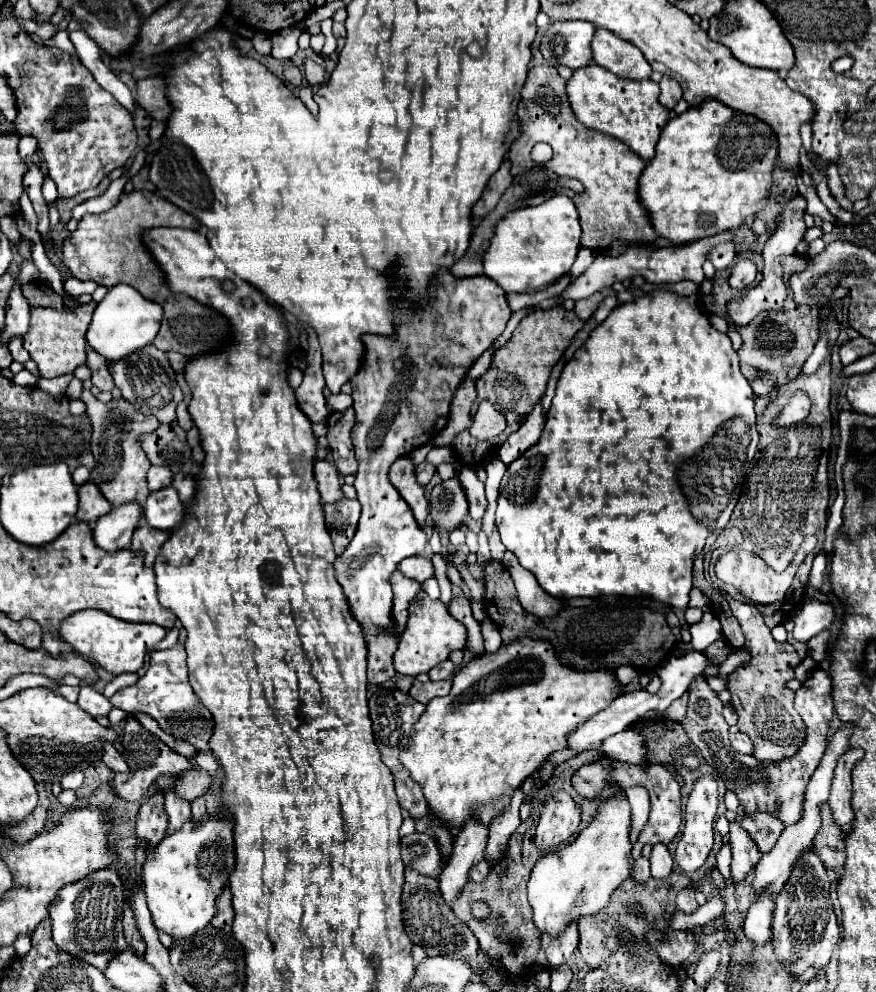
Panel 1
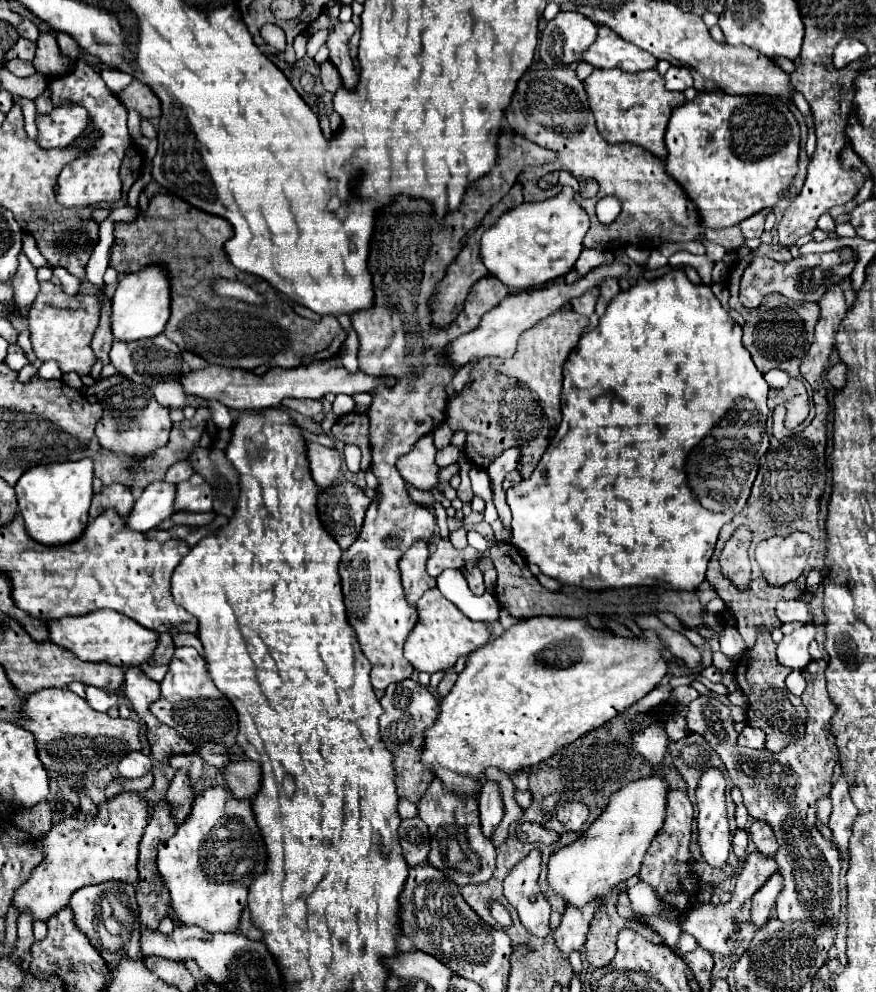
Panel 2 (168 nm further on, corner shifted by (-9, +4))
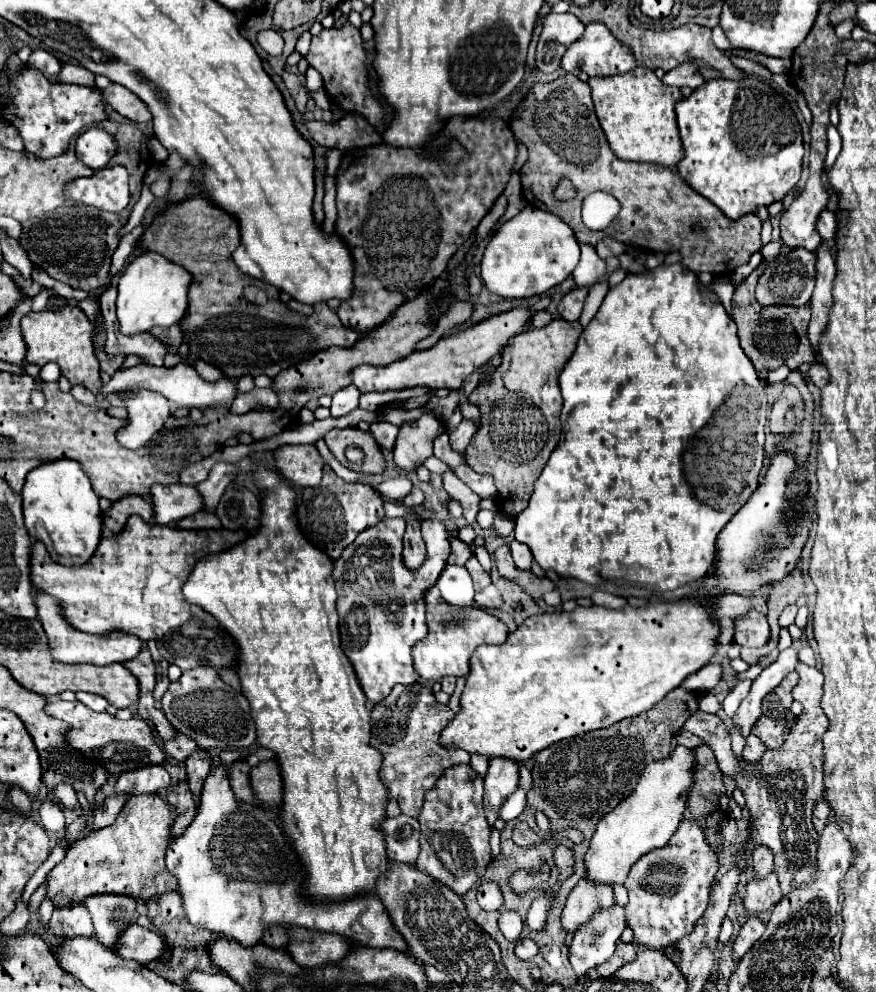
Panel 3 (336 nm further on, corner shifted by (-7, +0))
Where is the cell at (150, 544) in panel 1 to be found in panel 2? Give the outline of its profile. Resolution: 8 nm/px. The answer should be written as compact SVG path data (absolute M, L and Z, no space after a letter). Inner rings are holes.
M175 512L161 528L171 528L175 524L185 524L185 526L205 526L215 518L215 512L203 512L203 514L191 514L191 512Z

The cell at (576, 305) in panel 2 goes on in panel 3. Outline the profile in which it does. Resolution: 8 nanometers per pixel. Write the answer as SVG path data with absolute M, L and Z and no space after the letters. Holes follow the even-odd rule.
M575 288L569 294L565 294L563 300L559 302L559 314L561 314L561 318L565 318L569 322L579 320L587 294L589 294L587 288Z

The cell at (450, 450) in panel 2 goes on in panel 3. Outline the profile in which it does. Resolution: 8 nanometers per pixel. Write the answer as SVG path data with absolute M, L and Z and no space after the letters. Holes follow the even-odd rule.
M463 420L455 430L451 430L451 432L449 432L451 448L453 448L455 452L461 452L461 454L463 454L463 452L467 450L467 446L469 446L469 442L471 442L473 434L475 434L475 426L473 426L473 422Z

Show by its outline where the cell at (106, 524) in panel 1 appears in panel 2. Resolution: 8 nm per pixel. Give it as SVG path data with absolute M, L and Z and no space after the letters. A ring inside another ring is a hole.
M151 482L137 498L133 512L127 518L127 526L137 532L157 528L163 520L175 514L175 508L173 508L175 492L177 492L175 484Z

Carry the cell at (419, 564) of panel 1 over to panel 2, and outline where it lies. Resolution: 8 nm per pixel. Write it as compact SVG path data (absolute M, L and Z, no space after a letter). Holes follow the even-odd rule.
M441 538L437 542L437 552L431 554L431 558L427 562L427 572L431 576L437 576L439 572L443 572L447 568L463 568L467 561L474 558L482 559L483 553L471 546L467 546L463 550L455 550L449 542L449 538Z

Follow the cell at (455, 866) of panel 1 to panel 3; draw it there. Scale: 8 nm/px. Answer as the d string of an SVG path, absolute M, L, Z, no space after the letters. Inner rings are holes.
M489 760L485 776L485 816L489 826L499 818L499 810L507 796L519 786L519 764L515 760Z

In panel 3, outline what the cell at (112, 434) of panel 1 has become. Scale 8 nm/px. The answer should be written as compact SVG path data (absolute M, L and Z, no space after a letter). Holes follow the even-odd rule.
M147 390L125 394L127 424L117 430L117 442L129 450L143 448L169 418L169 402Z

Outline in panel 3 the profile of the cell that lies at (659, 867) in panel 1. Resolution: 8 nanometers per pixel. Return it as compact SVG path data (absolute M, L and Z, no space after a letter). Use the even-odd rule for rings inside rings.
M615 906L597 912L591 924L579 928L569 946L569 962L575 974L585 976L591 968L603 964L615 952L615 942L625 926L625 908Z

